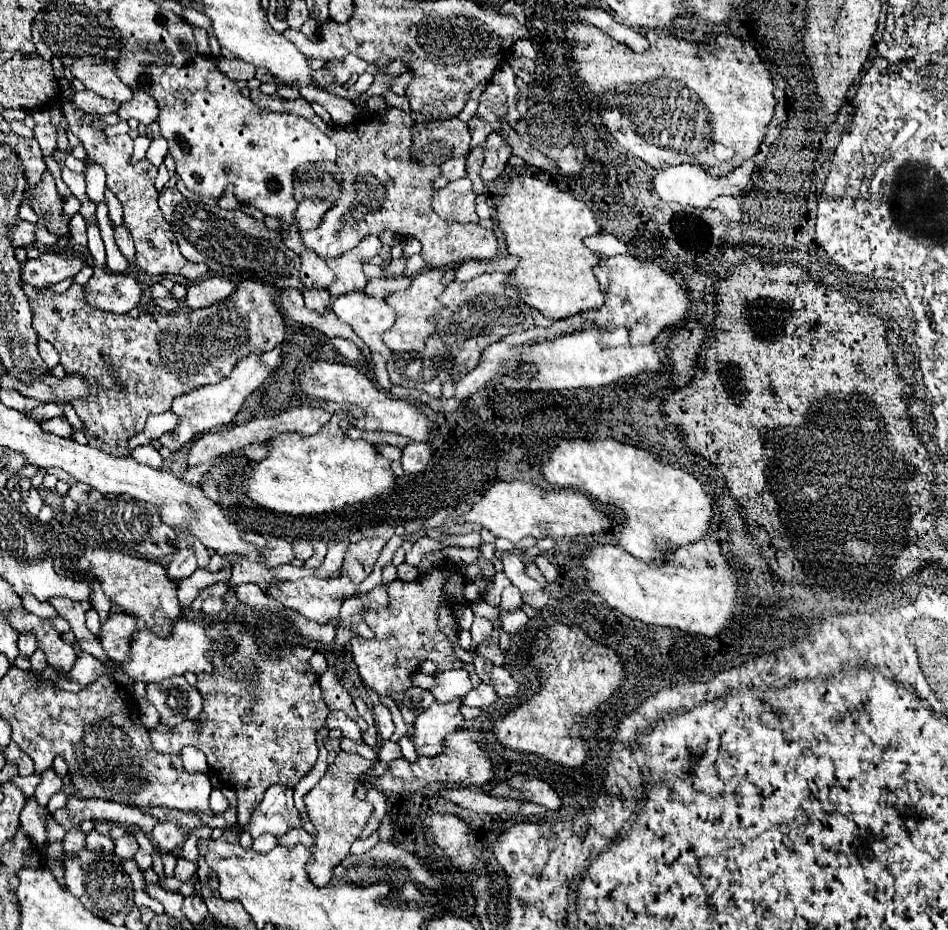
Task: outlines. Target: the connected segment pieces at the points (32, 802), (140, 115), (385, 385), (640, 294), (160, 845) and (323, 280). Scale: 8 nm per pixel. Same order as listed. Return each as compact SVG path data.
M28 799L26 807L22 809L20 815L20 823L26 836L36 843L36 845L44 845L46 842L46 825L44 825L44 817L46 817L46 807L40 807L36 803L36 799Z
M136 91L132 101L120 105L118 116L122 120L136 119L138 123L148 125L148 123L158 119L158 103L156 103L156 99L152 95Z
M346 293L346 295L340 295L338 299L332 301L332 311L342 319L346 321L354 333L370 347L372 351L372 357L374 357L374 373L376 373L376 381L382 389L388 389L390 391L390 377L388 377L388 371L386 371L386 363L392 359L392 351L384 345L382 341L382 335L386 329L392 327L392 323L396 321L396 311L384 301L384 299L376 299L376 297L368 297L364 293Z
M630 253L602 257L596 277L606 303L596 311L586 311L572 317L570 321L576 325L584 319L594 319L598 327L628 327L632 343L656 343L656 335L660 335L664 327L676 327L676 323L684 323L684 319L688 319L688 311L692 311L692 299L688 299L686 291L676 283L672 273L656 267L656 263L648 259L634 257Z
M162 821L154 827L152 835L150 835L152 843L156 849L160 849L160 853L168 853L168 851L174 851L174 847L178 843L182 843L186 839L184 831L180 827L176 827L174 823L168 823L168 821Z
M308 249L302 255L300 277L304 279L304 283L308 283L308 287L316 287L316 289L326 289L334 279L332 269L328 269L328 265L320 257L316 257L314 251Z

